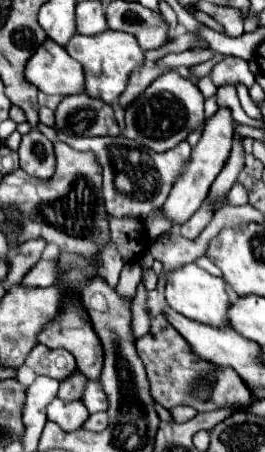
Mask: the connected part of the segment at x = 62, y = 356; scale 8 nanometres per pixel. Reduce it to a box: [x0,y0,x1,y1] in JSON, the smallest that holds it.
[26,344,76,380]

